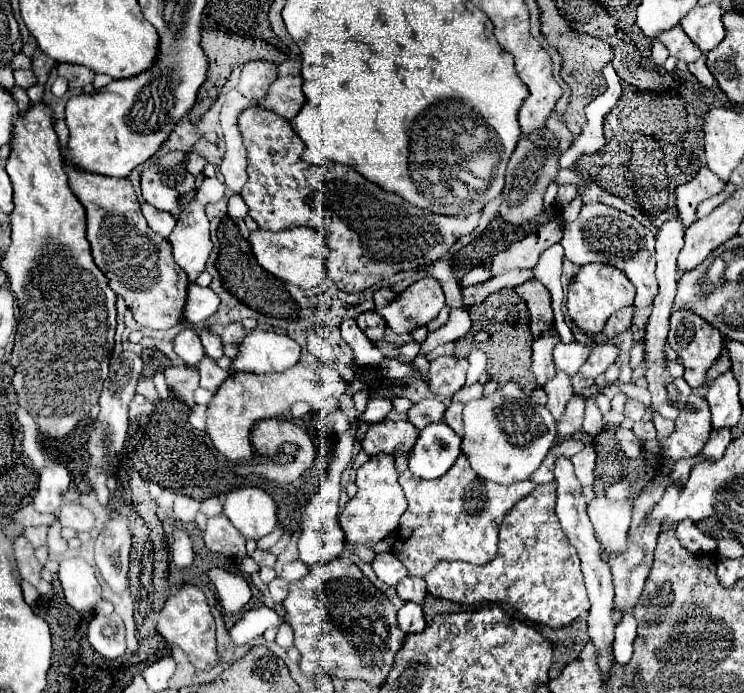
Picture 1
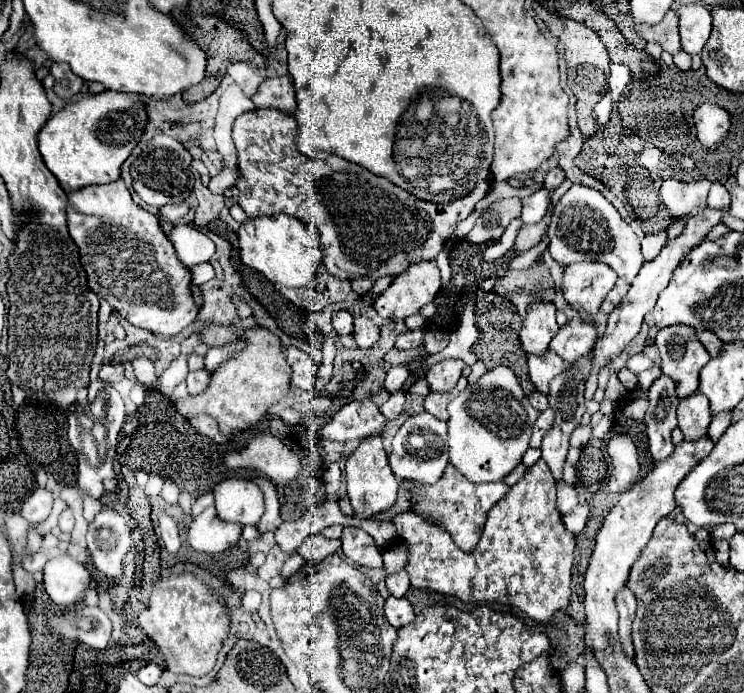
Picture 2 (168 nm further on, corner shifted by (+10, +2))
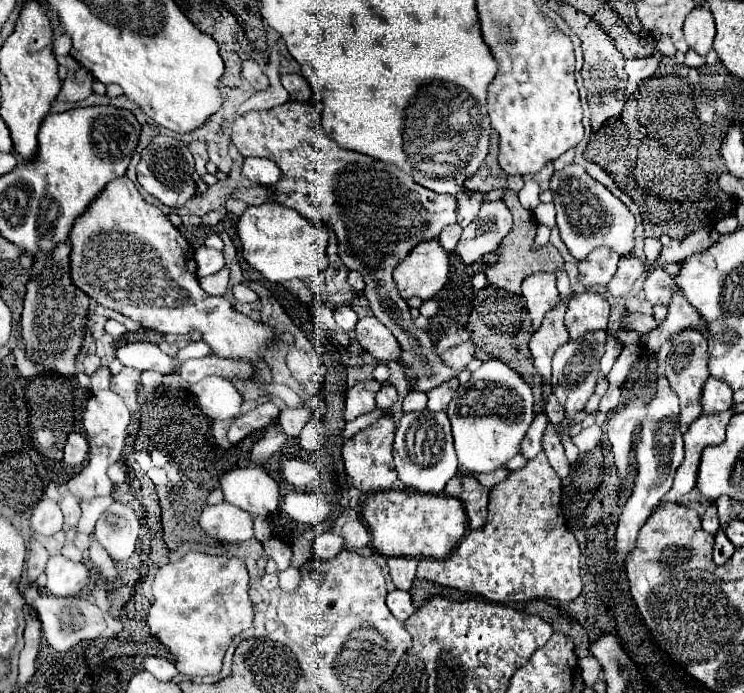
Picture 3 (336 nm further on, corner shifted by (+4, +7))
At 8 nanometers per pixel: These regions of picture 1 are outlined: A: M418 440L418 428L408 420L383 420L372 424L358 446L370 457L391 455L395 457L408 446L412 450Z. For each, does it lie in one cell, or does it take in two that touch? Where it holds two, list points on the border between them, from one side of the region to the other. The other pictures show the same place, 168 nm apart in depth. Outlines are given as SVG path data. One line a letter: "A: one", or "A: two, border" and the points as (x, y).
A: one

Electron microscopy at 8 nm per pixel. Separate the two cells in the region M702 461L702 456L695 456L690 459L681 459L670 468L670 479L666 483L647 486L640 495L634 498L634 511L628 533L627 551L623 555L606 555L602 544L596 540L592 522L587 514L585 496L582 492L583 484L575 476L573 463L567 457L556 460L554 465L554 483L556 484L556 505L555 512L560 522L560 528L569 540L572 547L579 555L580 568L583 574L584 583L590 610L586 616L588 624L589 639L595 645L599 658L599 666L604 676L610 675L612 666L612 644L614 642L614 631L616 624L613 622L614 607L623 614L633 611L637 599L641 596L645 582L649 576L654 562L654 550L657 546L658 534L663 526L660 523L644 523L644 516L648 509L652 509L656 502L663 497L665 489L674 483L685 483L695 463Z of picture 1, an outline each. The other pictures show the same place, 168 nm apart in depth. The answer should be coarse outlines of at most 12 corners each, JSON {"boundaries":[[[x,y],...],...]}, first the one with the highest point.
{"boundaries":[[[702,456],[681,459],[666,483],[634,498],[627,551],[610,555],[614,607],[633,611],[654,562],[660,523],[648,509],[685,483]],[[573,463],[554,465],[555,512],[579,555],[586,616],[602,674],[610,675],[614,587]]]}

